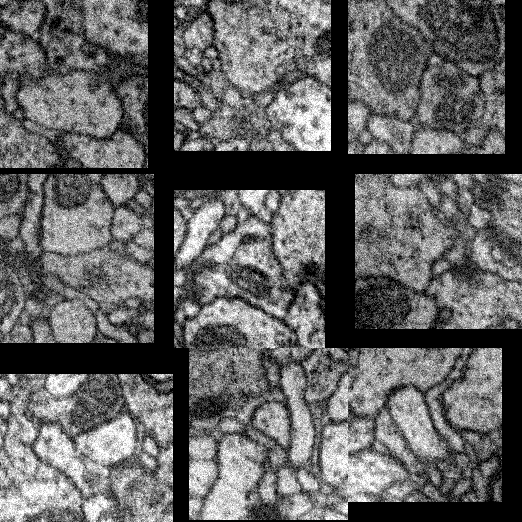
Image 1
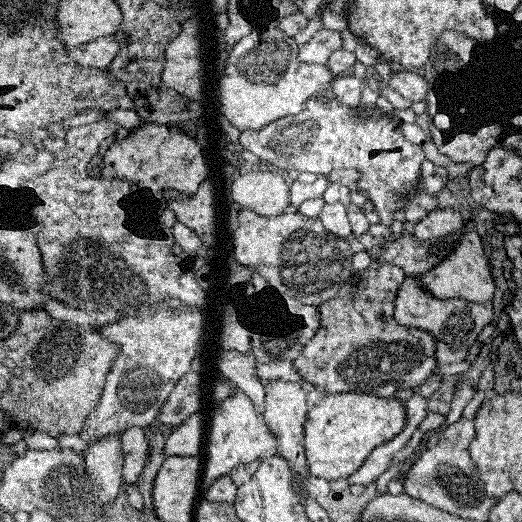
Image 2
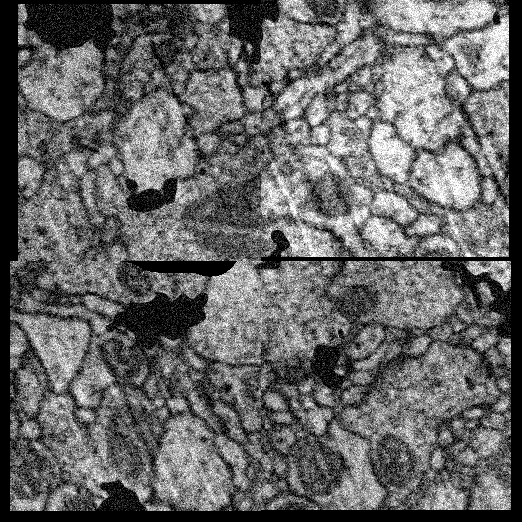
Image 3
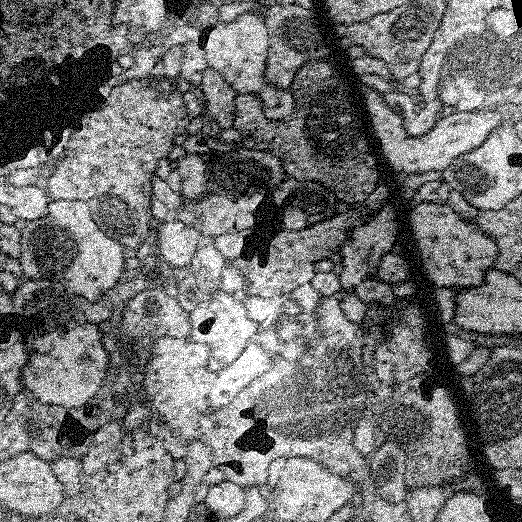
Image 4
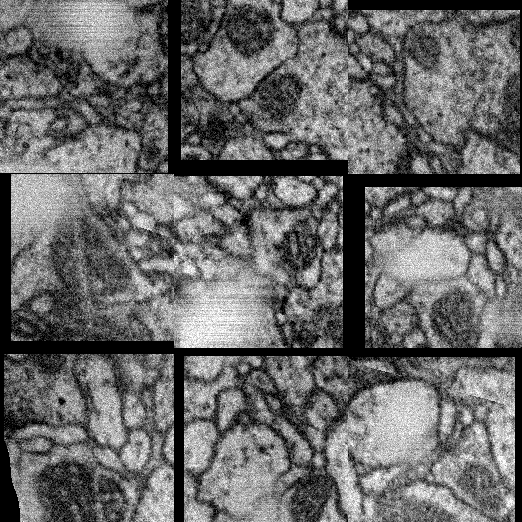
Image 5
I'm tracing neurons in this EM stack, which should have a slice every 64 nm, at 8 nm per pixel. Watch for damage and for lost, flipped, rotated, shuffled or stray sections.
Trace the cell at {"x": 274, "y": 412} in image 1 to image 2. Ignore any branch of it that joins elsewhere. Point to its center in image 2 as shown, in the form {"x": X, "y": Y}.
{"x": 134, "y": 442}

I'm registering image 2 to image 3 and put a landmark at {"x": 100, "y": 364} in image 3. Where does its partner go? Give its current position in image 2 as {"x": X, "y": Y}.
{"x": 446, "y": 319}

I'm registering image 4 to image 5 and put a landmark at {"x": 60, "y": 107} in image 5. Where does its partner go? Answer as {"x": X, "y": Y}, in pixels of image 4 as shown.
{"x": 135, "y": 423}

